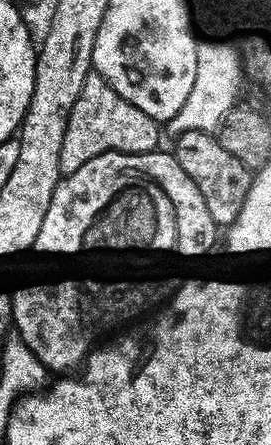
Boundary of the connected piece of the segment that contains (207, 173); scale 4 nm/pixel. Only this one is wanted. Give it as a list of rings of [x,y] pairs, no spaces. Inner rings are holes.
[[[189,130],[174,139],[173,153],[175,159],[185,168],[185,172],[197,184],[197,192],[205,196],[205,208],[209,208],[209,216],[213,216],[216,227],[226,228],[234,224],[241,208],[245,204],[245,196],[249,196],[252,171],[232,156],[225,148],[221,148],[218,137],[206,130]]]

